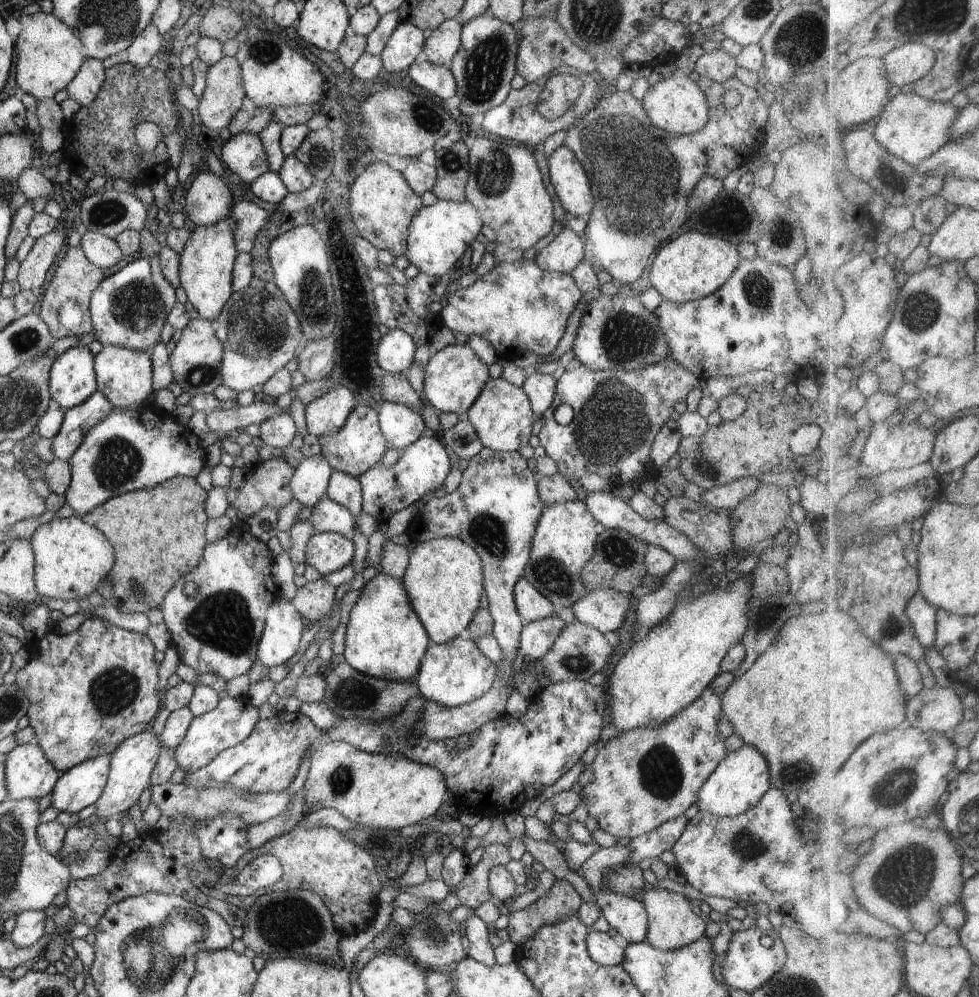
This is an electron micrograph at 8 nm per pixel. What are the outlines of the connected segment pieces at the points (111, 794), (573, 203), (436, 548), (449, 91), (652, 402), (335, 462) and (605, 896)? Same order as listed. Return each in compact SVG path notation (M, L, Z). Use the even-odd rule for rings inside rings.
M150 727L141 733L127 738L114 750L111 754L110 770L106 786L103 788L102 796L95 802L96 818L107 820L111 816L128 811L132 805L138 803L142 792L151 786L151 774L153 773L155 764L158 762L162 746L160 737Z
M566 146L558 147L550 156L551 182L564 210L575 217L588 216L595 203L589 174Z
M440 537L417 544L409 556L409 565L401 582L432 644L445 643L465 635L474 615L481 608L480 598L484 594L481 558L469 544L458 537Z
M428 61L412 63L406 72L424 90L436 94L442 100L456 99L457 82L448 65L432 64Z
M672 357L663 358L655 365L647 366L639 371L597 371L576 363L557 379L556 396L550 408L542 416L546 422L537 436L546 451L545 455L556 462L557 472L568 482L569 480L579 482L582 475L590 472L610 480L614 488L626 482L632 482L632 485L636 487L646 480L658 477L660 468L654 464L650 456L653 440L670 417L676 416L683 408L688 392L698 387L698 383L699 378ZM559 404L570 404L573 408L573 420L568 425L560 425L554 419L554 410Z
M365 403L356 404L344 426L336 434L318 437L318 439L321 444L321 455L328 464L335 471L352 475L354 478L380 464L384 453L390 448L389 442L382 434L378 413Z
M602 890L594 896L601 914L622 938L626 938L628 943L646 941L647 912L639 898L608 890Z

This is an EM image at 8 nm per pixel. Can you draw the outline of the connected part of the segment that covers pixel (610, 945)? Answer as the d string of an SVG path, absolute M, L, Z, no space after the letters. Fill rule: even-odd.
M590 930L585 941L590 958L599 965L613 967L623 961L622 946L608 933Z

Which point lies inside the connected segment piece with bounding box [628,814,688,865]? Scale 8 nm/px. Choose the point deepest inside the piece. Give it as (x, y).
(653, 843)

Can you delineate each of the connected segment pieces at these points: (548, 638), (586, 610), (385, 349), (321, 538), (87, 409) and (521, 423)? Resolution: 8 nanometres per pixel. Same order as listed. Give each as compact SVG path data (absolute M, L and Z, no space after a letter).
M555 613L548 618L525 624L519 638L519 659L540 661L566 625Z
M614 589L588 591L572 608L582 624L597 628L604 634L618 632L632 603L630 597Z
M390 329L379 338L375 348L377 365L387 373L402 373L413 364L417 351L413 338L402 329Z
M317 533L308 541L305 557L306 564L326 576L352 563L354 543L338 533Z
M98 390L82 404L66 409L58 434L51 438L55 458L68 461L82 444L86 433L114 409L115 406Z
M502 377L491 378L486 382L474 404L467 410L466 416L484 447L504 452L518 451L520 446L528 445L533 423L537 419L522 387L517 387Z

